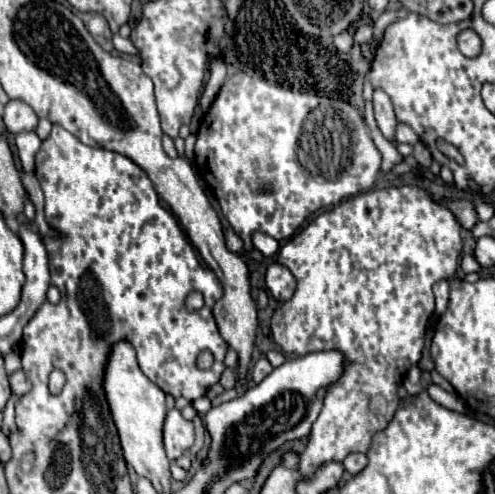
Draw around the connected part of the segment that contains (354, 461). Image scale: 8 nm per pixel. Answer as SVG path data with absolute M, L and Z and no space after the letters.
M350 454L346 460L344 460L344 468L354 476L358 474L360 470L364 470L368 464L368 458L364 454Z

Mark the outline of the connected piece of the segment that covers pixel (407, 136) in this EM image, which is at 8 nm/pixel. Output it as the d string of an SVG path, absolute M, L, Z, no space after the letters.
M398 122L394 138L396 138L396 142L408 142L408 144L416 144L418 142L418 134L408 124L402 124L402 122Z

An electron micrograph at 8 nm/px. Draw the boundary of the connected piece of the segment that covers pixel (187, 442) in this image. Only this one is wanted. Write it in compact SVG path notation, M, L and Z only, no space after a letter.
M168 410L164 424L164 446L170 460L178 460L194 444L194 424L184 420L180 410Z

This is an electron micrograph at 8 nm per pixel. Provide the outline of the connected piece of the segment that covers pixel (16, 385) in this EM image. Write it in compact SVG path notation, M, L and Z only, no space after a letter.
M18 370L10 376L10 386L16 396L24 396L30 390L30 380L26 378L26 374L22 370Z

